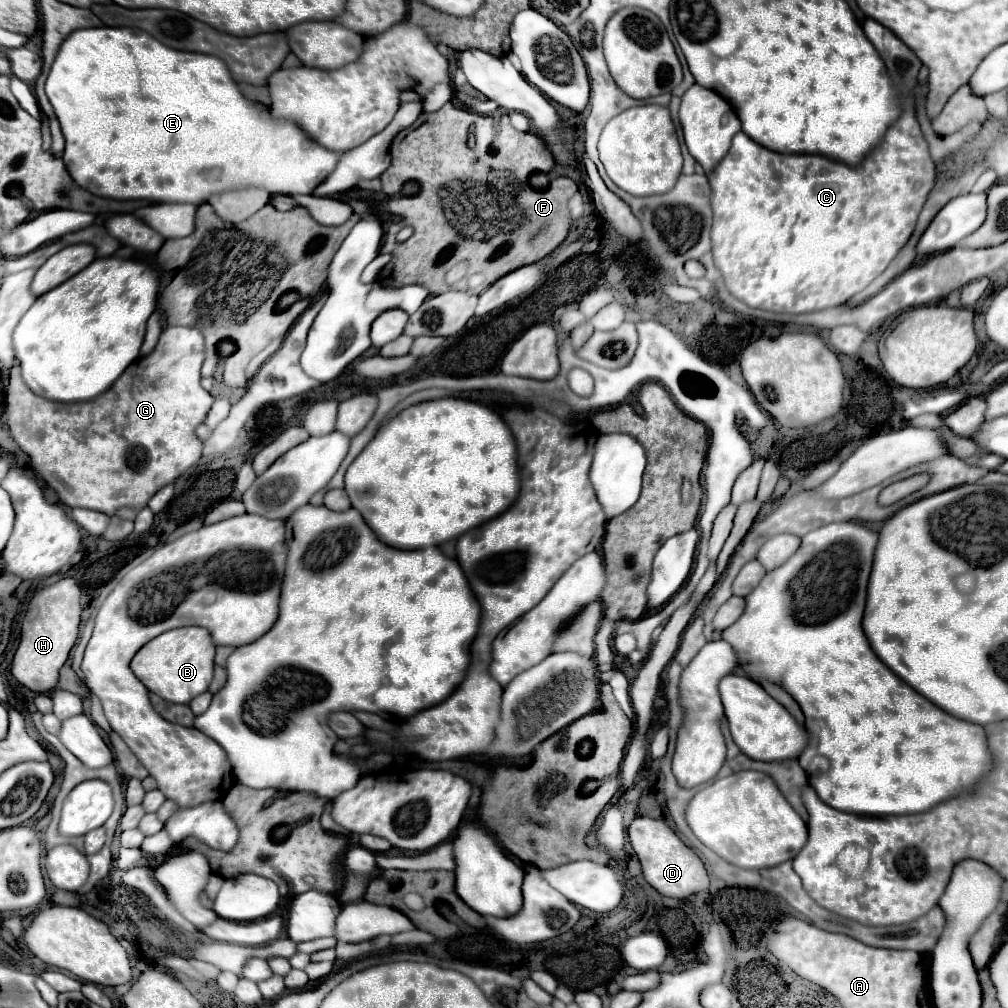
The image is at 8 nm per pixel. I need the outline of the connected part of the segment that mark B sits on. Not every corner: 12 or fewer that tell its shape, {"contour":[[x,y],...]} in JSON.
{"contour":[[202,627],[148,641],[130,669],[148,691],[190,703],[212,681]]}

